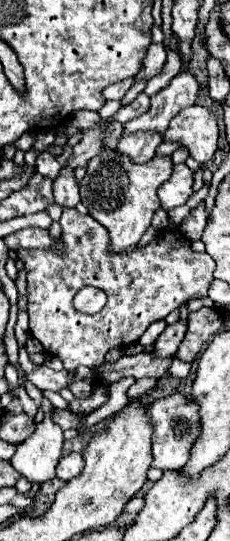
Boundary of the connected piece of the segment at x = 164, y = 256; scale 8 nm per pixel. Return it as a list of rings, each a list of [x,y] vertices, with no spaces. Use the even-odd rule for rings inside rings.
[[[62,208],[60,224],[62,238],[68,246],[66,256],[58,256],[48,250],[16,250],[16,254],[24,262],[24,268],[28,272],[26,278],[30,334],[40,340],[48,354],[58,356],[68,372],[74,372],[80,364],[90,368],[100,366],[108,350],[134,344],[152,322],[164,320],[172,310],[180,308],[182,304],[194,298],[208,296],[208,288],[214,280],[214,260],[206,252],[192,252],[190,242],[178,230],[162,230],[160,238],[156,238],[144,248],[132,250],[130,254],[112,254],[108,250],[108,232],[102,230],[102,224],[98,224],[90,214],[80,214],[76,208]],[[82,286],[96,286],[108,294],[106,306],[94,316],[84,316],[72,308],[72,298]]]

